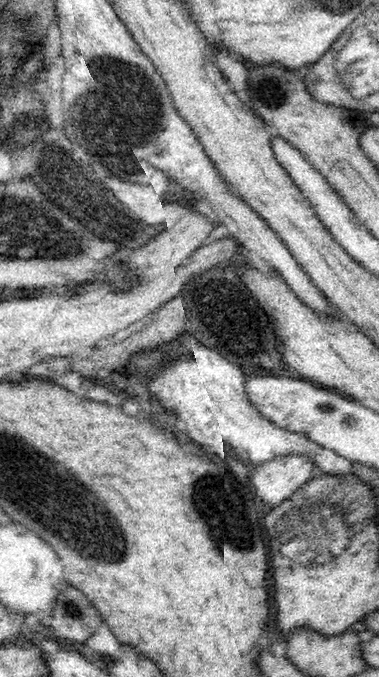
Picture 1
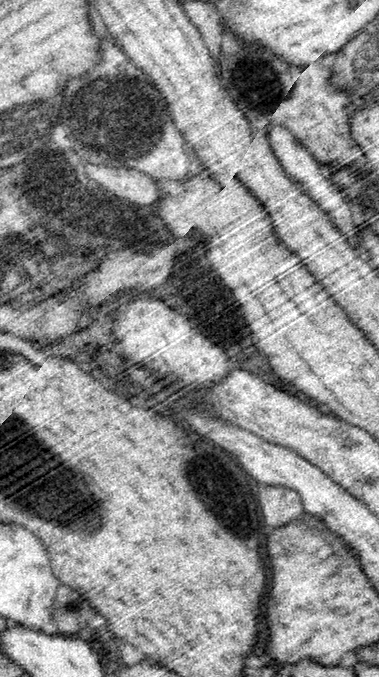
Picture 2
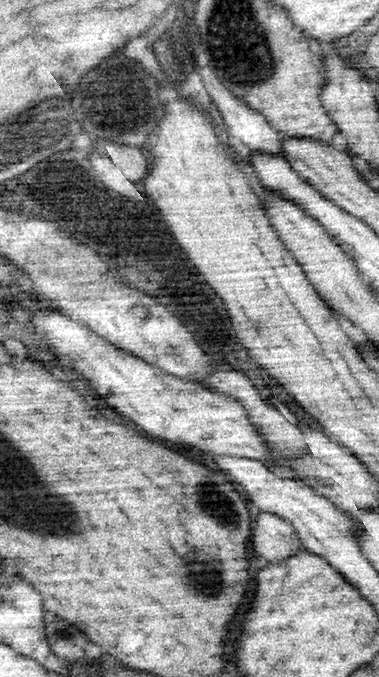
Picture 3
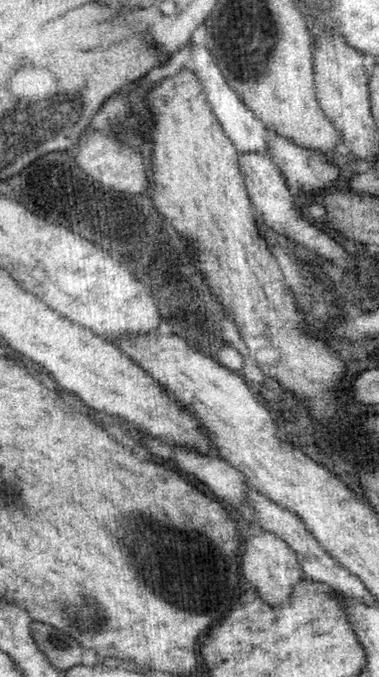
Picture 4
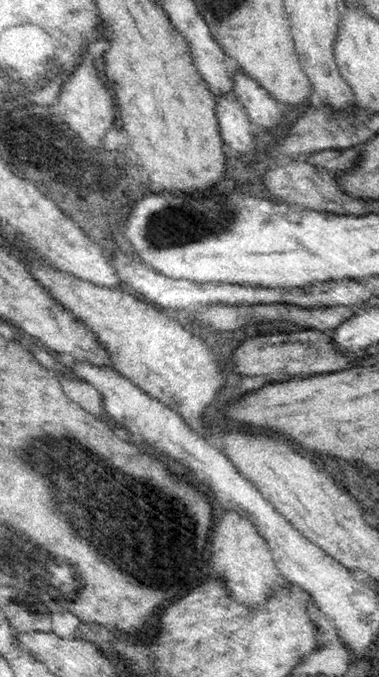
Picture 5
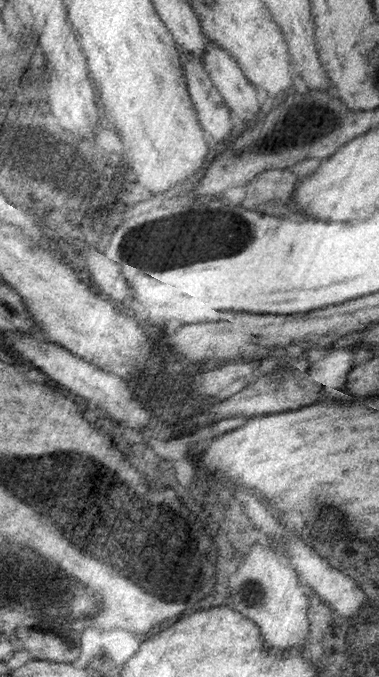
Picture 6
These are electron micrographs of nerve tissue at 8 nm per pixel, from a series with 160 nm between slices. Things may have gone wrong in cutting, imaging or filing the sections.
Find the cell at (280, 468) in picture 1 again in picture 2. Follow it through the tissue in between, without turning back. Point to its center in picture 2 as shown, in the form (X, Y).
(280, 505)

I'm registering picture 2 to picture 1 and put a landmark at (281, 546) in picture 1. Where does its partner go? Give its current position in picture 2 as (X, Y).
(292, 557)

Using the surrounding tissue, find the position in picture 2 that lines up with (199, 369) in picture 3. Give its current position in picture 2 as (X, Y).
(194, 353)

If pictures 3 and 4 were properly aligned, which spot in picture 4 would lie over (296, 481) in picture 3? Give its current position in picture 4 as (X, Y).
(297, 491)

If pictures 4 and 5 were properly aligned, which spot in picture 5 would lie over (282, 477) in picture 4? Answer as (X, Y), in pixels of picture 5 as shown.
(256, 439)

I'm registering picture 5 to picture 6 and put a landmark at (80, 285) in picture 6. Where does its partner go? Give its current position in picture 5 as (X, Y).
(62, 261)

